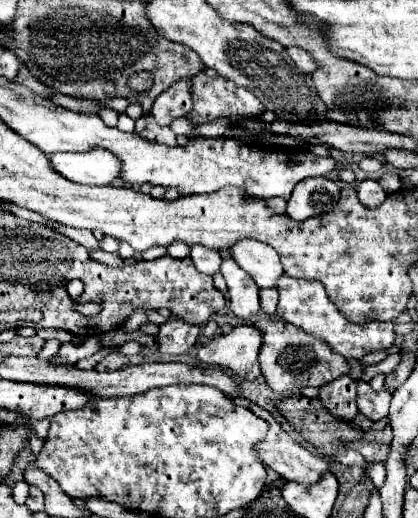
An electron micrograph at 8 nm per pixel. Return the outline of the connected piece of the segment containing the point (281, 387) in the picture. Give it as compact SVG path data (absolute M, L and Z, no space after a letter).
M260 319L254 323L254 327L264 333L260 367L268 387L276 393L298 393L304 387L322 387L350 371L350 363L342 355L336 355L336 351L332 351L324 339L316 339L290 323Z

